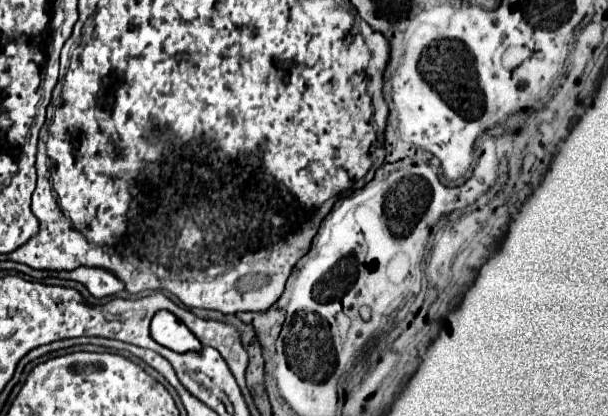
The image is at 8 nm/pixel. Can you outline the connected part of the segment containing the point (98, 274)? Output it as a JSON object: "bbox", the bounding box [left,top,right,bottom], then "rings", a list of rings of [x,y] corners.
{"bbox":[55,267,125,299],"rings":[[[77,267],[73,271],[55,271],[55,277],[83,283],[89,289],[89,293],[99,299],[107,295],[115,295],[117,291],[125,289],[125,283],[103,267]]]}

